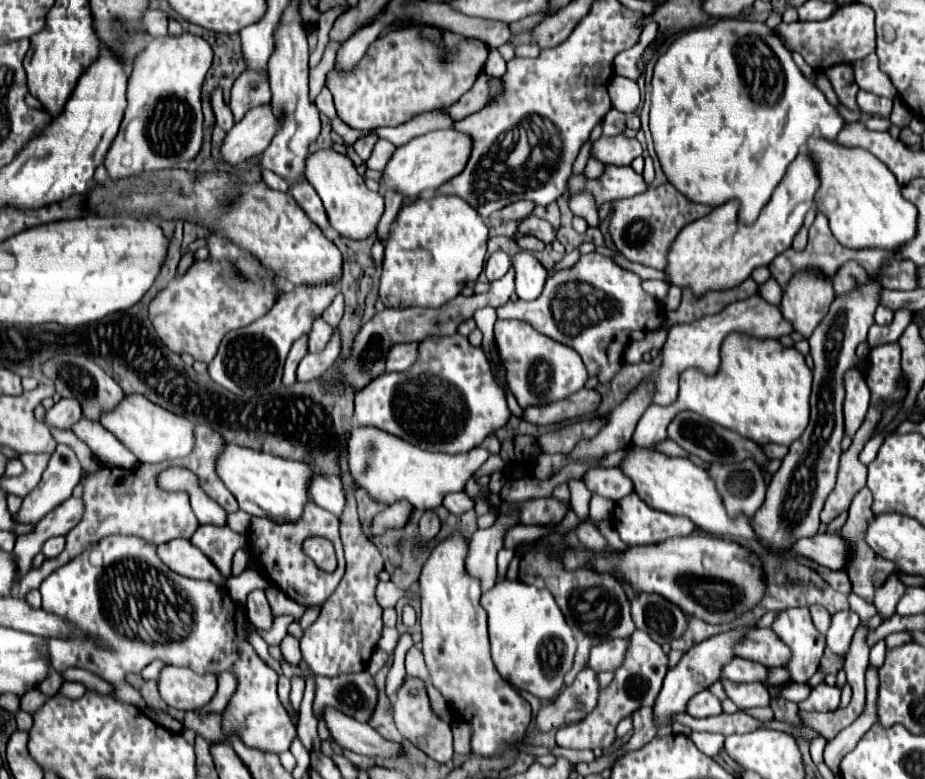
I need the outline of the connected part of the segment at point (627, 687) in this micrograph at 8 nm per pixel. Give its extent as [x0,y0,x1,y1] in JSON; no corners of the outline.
[557,630,669,750]

